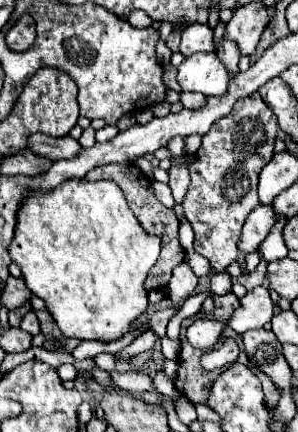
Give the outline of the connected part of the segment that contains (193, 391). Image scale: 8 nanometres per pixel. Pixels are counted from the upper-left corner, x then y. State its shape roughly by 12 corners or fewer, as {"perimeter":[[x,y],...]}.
{"perimeter":[[181,328],[181,354],[175,388],[193,404],[207,402],[205,384],[221,370],[203,370],[201,350]]}

